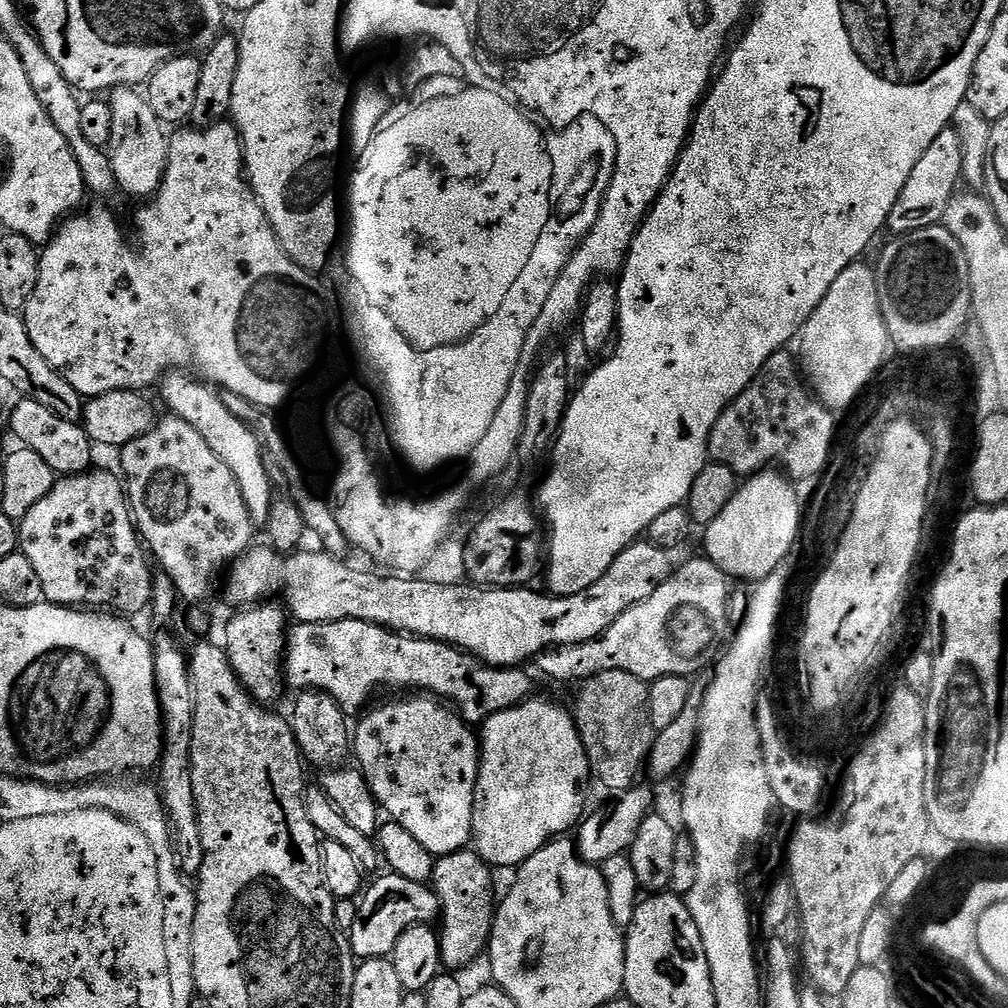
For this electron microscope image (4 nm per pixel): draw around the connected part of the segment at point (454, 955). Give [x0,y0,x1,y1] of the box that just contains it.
[430,850,494,969]

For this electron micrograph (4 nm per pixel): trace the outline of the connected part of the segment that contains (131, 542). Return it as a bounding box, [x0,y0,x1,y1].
[19,470,154,614]

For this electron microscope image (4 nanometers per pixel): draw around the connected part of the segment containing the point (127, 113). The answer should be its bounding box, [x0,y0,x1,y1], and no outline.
[106,86,169,198]

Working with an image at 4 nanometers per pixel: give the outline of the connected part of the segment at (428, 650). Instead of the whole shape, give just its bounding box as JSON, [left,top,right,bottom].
[284,617,533,726]

